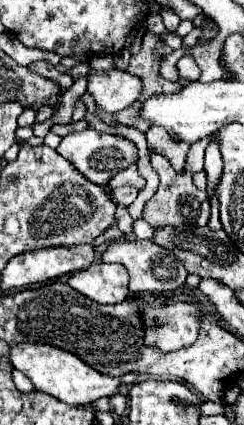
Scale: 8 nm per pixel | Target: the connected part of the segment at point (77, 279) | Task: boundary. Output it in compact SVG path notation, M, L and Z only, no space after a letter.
M93 263L91 267L69 275L67 285L97 303L121 303L129 297L127 269L123 265Z

